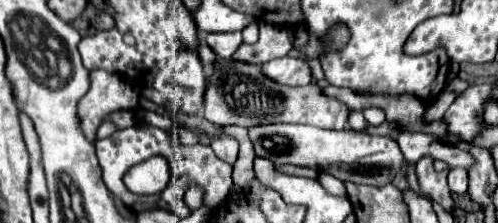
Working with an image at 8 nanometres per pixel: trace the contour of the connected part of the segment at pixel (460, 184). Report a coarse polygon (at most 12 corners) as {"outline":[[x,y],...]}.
{"outline":[[451,169],[447,183],[453,193],[467,191],[467,171]]}

